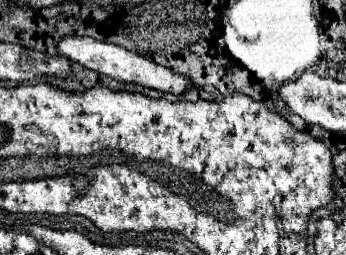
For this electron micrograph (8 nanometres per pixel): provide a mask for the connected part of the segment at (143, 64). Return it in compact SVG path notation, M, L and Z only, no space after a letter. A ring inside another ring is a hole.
M64 38L58 44L58 52L68 56L72 62L78 62L78 64L82 64L90 70L96 70L104 76L110 76L110 78L116 78L116 80L122 80L122 82L134 82L134 84L148 86L148 88L154 88L154 90L160 90L160 92L184 94L186 90L190 90L194 86L190 78L180 76L180 74L176 74L174 70L170 70L166 66L160 66L160 64L148 60L148 58L142 58L142 56L122 48L122 46L98 42L94 38Z

